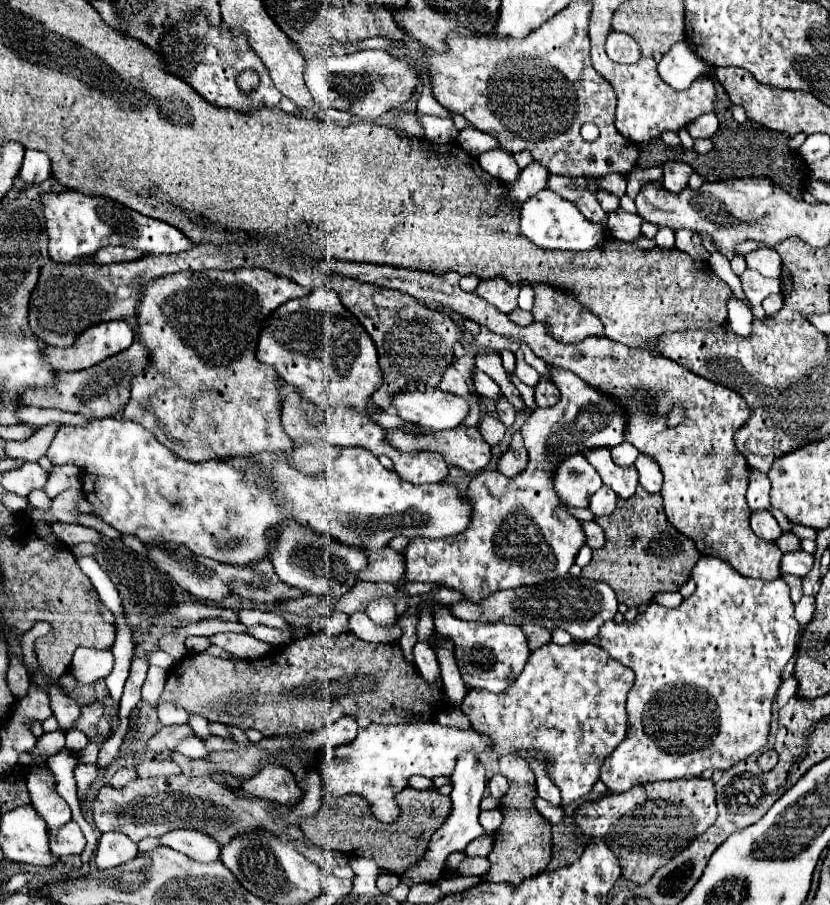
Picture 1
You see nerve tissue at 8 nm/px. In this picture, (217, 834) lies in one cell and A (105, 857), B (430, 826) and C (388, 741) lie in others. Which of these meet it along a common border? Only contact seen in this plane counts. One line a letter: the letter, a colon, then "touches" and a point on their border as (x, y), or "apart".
A: touches (123, 834)
B: touches (314, 814)
C: touches (321, 781)

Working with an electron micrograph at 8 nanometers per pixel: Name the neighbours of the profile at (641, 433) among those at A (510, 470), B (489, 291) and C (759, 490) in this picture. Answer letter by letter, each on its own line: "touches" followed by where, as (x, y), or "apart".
A: apart
B: touches (489, 302)
C: touches (746, 492)

